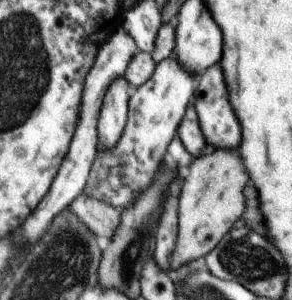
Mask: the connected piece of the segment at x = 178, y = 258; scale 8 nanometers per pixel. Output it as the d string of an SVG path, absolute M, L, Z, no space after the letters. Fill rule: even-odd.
M216 149L212 154L197 157L188 171L184 171L183 190L179 196L179 226L177 240L173 252L171 252L171 273L176 273L181 266L191 263L200 263L215 246L227 236L227 232L233 228L233 224L242 218L247 201L243 195L243 188L249 182L249 174L241 162L239 150Z

